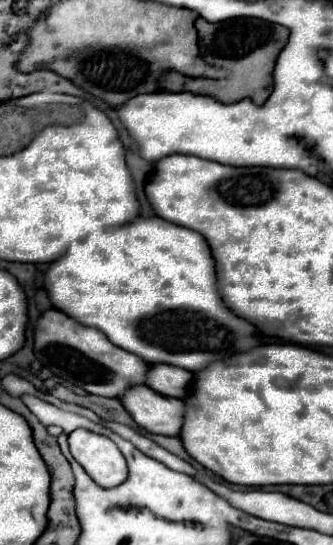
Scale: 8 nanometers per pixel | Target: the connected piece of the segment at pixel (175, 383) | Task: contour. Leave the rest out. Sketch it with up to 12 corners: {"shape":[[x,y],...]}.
{"shape":[[155,363],[145,385],[167,397],[187,395],[193,373]]}

